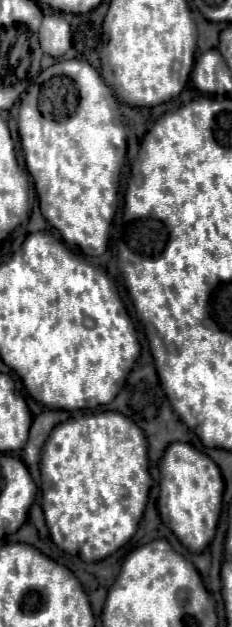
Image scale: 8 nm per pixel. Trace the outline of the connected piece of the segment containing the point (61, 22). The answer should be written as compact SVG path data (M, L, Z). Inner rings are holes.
M44 16L40 26L40 48L52 58L64 56L72 46L70 24L60 16Z

